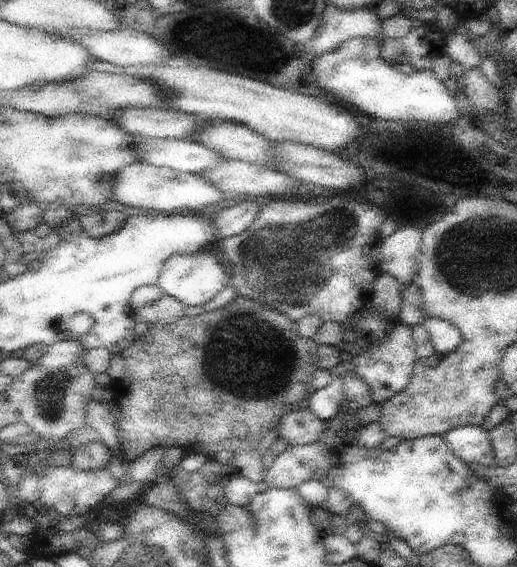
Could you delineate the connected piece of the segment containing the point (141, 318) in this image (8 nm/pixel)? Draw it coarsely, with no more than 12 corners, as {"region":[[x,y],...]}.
{"region":[[164,294],[152,305],[136,308],[131,318],[139,326],[173,324],[185,305]]}

